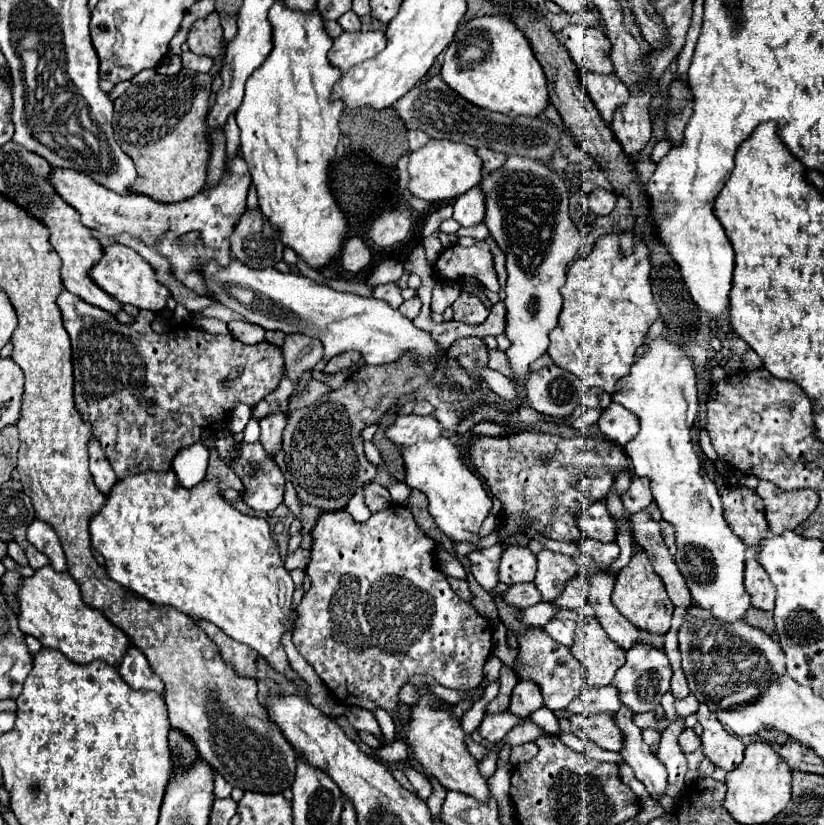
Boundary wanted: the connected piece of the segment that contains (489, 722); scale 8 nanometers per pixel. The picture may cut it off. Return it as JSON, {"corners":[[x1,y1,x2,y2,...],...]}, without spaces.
{"corners":[[506,711,506,713,496,713,496,715,486,715,486,717,482,719,480,727,478,727,478,733,480,733,482,739,486,739,486,741,490,741,490,743,498,743,498,741,502,741,502,739,506,737,506,733,508,733,514,725,518,725,518,723,522,723,522,719,516,717,516,715,512,715,510,711]]}

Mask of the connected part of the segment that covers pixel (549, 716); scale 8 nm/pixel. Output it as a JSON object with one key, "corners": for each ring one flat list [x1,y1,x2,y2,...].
{"corners":[[542,707,542,709,534,711,534,715,530,715,530,719,532,719,536,725,540,725,546,733,557,735,568,747,572,745,572,741,568,741,568,739,570,739,570,735,562,735,562,733,560,733,558,719,556,719,556,717,554,717,554,713,550,713,546,707]]}

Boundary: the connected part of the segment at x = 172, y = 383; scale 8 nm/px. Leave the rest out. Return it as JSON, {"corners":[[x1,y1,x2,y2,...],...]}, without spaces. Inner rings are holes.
{"corners":[[66,289,58,297,58,307,62,311,64,329,72,341,76,409,82,415,82,421,92,425,92,435,100,441,118,479,132,473,142,473,142,469,168,471,178,449,198,443,202,431,226,421,238,403,246,403,250,407,258,405,280,385,280,379,284,377,282,349,266,341,246,345,234,339,230,333,212,335,200,329,190,329,190,335,178,329,170,335,160,335,150,327,152,311,142,309,138,315,134,315,132,323,122,325,112,313,84,303],[232,369,242,369,242,373,238,379,228,381]]}

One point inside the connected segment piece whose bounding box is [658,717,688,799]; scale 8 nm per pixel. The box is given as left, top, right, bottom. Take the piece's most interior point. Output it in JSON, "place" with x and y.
{"place":[673,759]}

